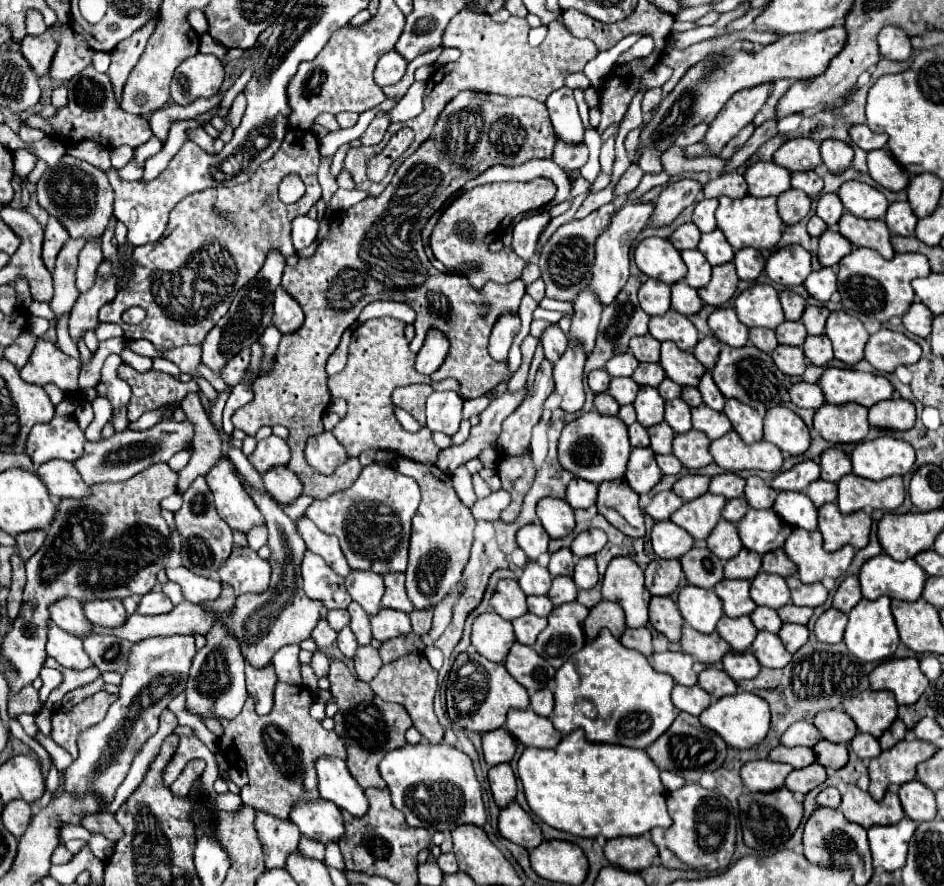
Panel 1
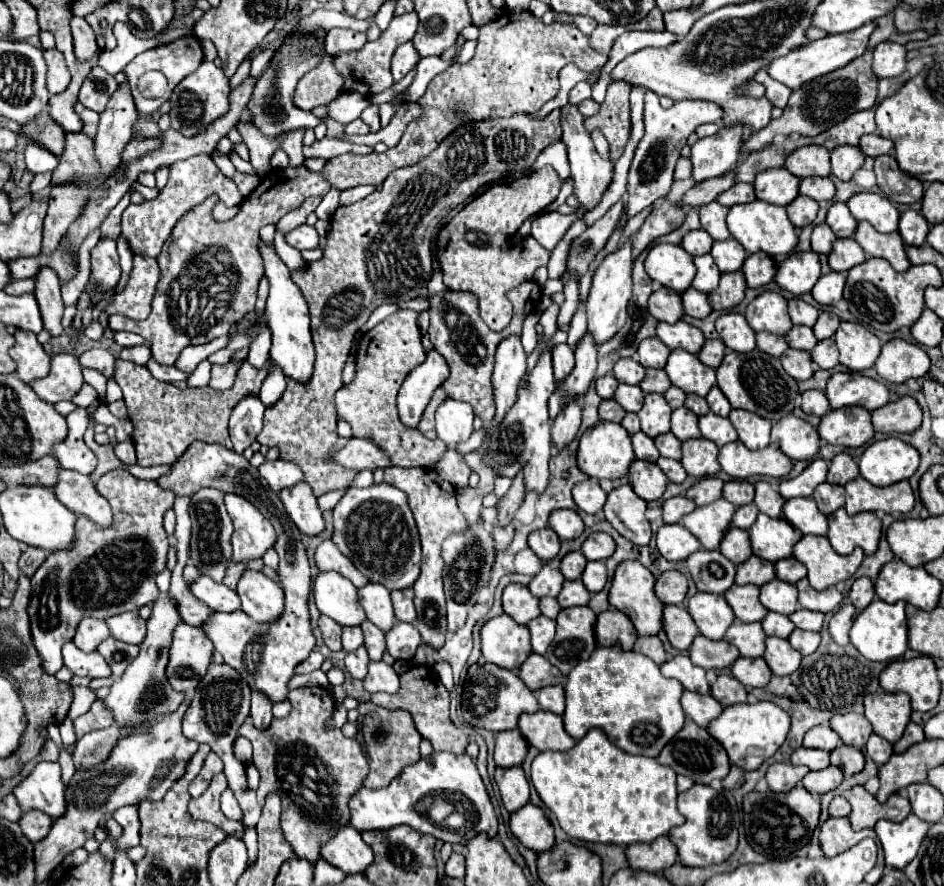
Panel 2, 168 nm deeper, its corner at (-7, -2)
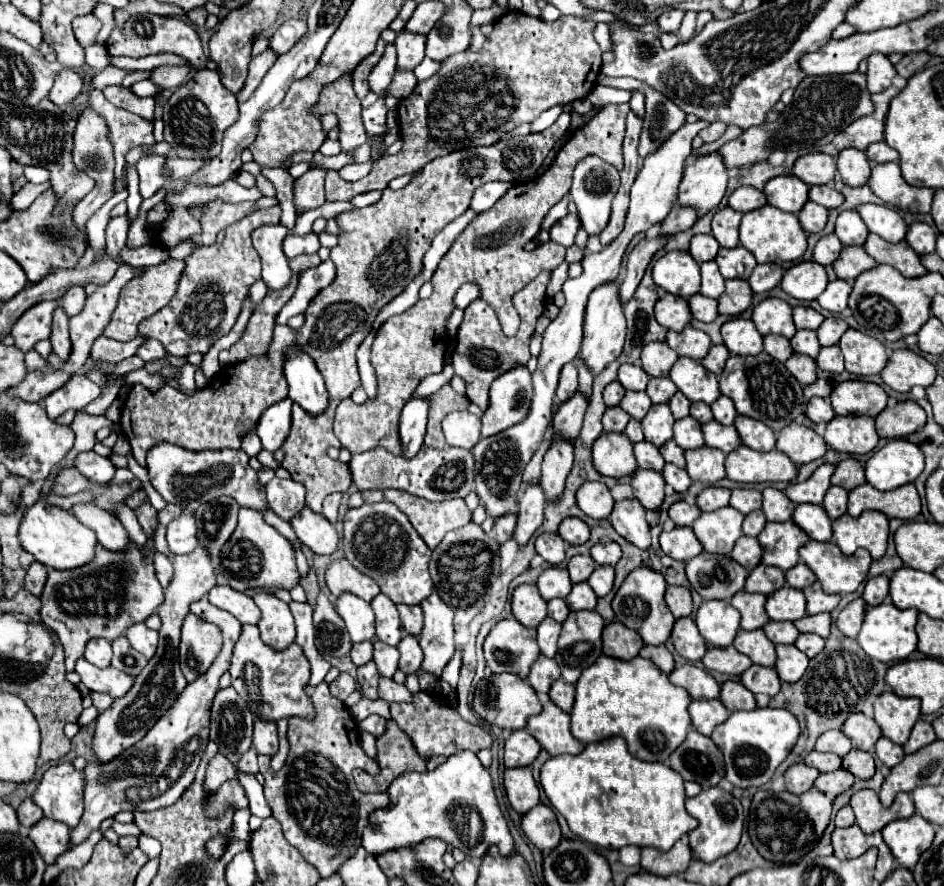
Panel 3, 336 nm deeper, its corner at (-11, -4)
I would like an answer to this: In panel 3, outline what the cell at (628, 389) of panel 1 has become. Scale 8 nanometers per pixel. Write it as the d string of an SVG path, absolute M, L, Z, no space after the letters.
M627 392L619 404L631 418L643 420L647 410L651 408L651 400L647 400L645 392Z

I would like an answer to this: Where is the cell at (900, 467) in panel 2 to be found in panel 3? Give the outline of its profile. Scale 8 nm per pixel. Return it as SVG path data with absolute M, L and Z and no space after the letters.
M891 440L865 464L867 482L877 490L893 490L923 472L923 452L909 440Z

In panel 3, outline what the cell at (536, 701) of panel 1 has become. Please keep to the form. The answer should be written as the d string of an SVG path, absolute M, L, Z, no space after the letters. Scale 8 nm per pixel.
M559 678L559 680L555 680L555 684L553 684L551 690L549 690L549 698L551 698L559 708L563 708L563 712L571 712L573 700L575 700L575 686Z

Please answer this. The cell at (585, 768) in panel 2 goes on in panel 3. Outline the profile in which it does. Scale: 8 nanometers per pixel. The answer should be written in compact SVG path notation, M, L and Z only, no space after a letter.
M607 738L589 744L581 754L549 758L541 768L541 786L583 840L619 850L623 846L653 846L669 850L699 822L685 810L683 778L661 762L643 762L629 754L623 738Z

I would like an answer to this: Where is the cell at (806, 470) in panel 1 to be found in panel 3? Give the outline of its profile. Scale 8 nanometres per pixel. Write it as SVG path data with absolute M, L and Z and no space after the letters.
M823 464L819 466L811 478L807 478L805 482L799 482L799 484L789 484L785 494L789 496L791 502L795 504L805 504L805 502L811 502L811 504L821 504L823 502L823 496L827 494L829 490L829 478L831 474L835 472L835 466L833 464Z

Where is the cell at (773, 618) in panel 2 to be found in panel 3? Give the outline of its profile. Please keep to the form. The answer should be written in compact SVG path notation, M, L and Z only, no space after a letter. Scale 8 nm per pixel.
M769 622L763 630L773 644L793 644L799 636L799 630L791 622Z

